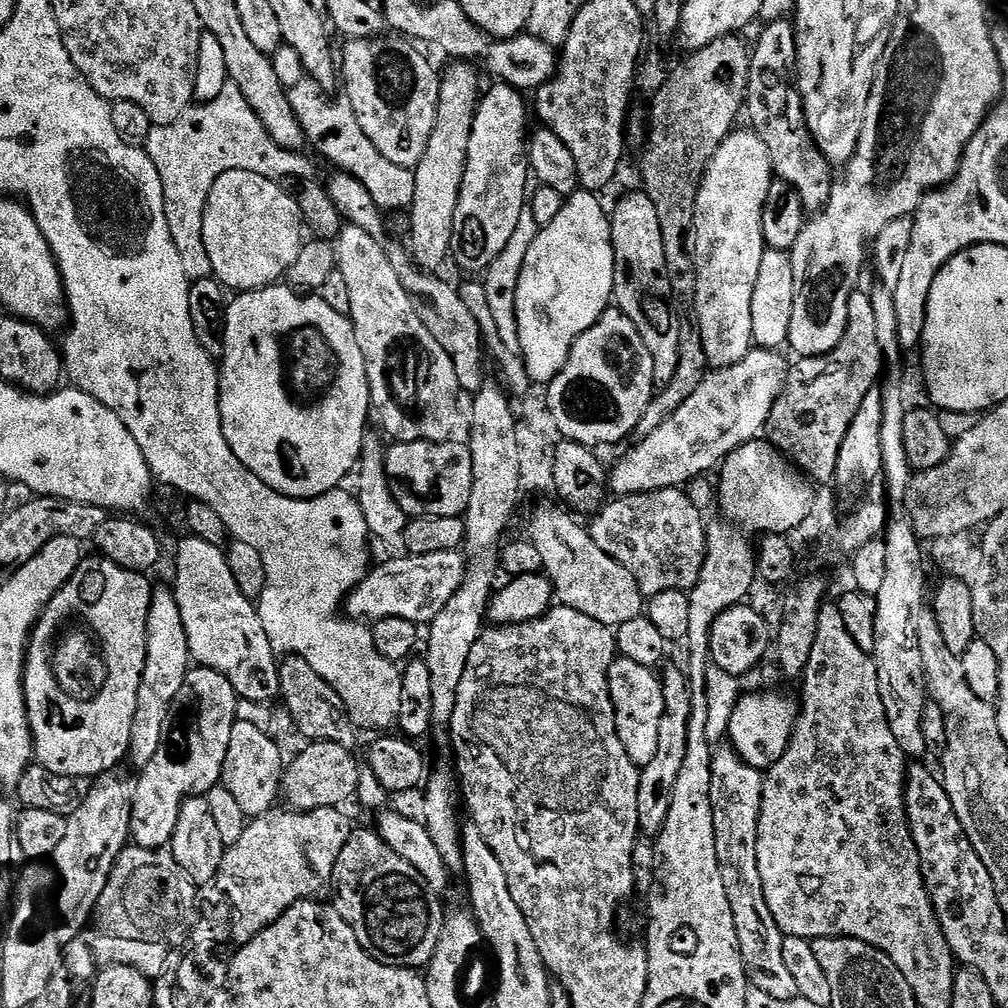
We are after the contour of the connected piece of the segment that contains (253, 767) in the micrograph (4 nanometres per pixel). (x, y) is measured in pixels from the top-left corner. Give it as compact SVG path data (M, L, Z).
M244 718L237 719L234 730L230 730L230 750L226 750L222 787L230 790L245 816L255 818L273 811L275 804L272 803L282 792L285 767L286 756L284 760L279 746L258 725Z

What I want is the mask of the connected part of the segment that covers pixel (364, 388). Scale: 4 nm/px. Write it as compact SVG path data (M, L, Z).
M291 286L256 288L252 292L239 293L235 299L233 304L231 301L227 305L224 314L222 329L224 364L222 360L219 365L220 417L222 418L222 430L226 434L226 442L230 442L230 450L234 450L238 462L242 462L242 466L249 468L258 478L262 478L262 482L266 482L266 486L295 500L313 500L316 496L341 487L345 483L344 479L348 475L351 477L354 469L360 463L360 451L364 445L365 435L369 431L368 416L370 420L370 409L372 408L372 395L366 378L366 358L362 358L362 346L358 346L358 338L354 334L351 319L338 314L319 295L301 294Z

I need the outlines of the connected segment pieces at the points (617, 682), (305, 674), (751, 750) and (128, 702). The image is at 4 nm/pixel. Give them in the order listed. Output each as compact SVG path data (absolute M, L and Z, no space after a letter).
M620 656L610 666L608 681L616 711L618 738L622 738L622 746L626 746L626 754L630 754L637 768L650 766L650 762L654 762L654 754L658 754L658 734L661 732L664 713L661 677L653 669L638 666L638 662L630 662L630 658Z
M285 655L279 661L280 666L280 694L279 699L284 700L288 707L288 716L292 719L292 724L305 737L305 741L325 740L341 744L347 748L355 745L357 733L354 731L354 725L348 719L348 713L344 711L342 698L338 698L336 691L306 662L306 658L301 656Z
M751 692L741 696L736 703L727 739L746 763L767 770L779 762L782 754L786 754L792 741L792 731L796 729L796 720L800 717L800 704L797 697L795 700L780 692Z
M92 554L92 557L81 559L78 570L74 570L74 574L65 582L58 590L58 594L54 594L54 598L50 598L50 602L40 613L40 618L36 622L36 627L32 630L32 635L28 638L28 659L24 661L24 701L26 702L26 710L28 711L28 725L32 731L32 750L34 753L35 763L41 764L46 770L50 770L54 774L62 774L63 776L86 776L95 778L101 776L103 772L113 771L117 767L116 764L122 761L128 755L128 747L130 746L130 730L134 726L134 710L138 706L138 686L142 682L142 670L146 666L146 618L150 618L150 598L152 597L153 581L148 581L149 577L142 572L127 572L122 566L118 566L114 562L104 559L99 554Z

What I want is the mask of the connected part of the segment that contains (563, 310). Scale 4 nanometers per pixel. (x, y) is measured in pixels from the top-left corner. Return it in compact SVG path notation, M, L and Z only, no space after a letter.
M587 190L573 192L565 199L562 210L558 210L554 222L541 227L538 238L534 238L534 246L530 246L530 250L526 254L526 262L522 266L522 278L518 278L518 338L520 339L520 355L524 357L524 365L530 374L533 385L547 386L551 384L552 379L566 366L574 342L586 330L590 330L590 326L594 326L594 322L598 322L598 318L613 303L612 291L614 290L616 263L614 262L614 246L612 245L612 221L606 208L604 212L604 204L599 200L600 198L597 193Z

